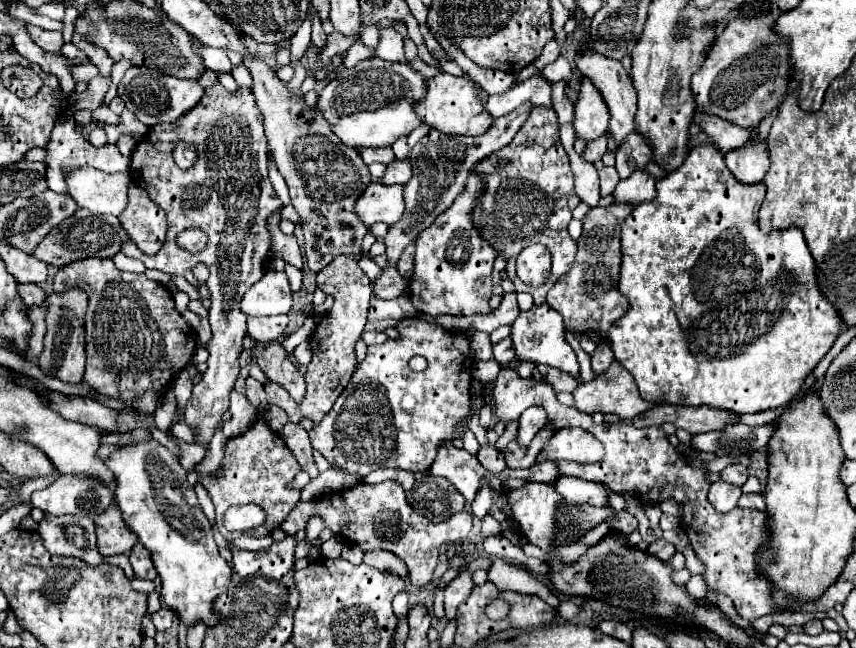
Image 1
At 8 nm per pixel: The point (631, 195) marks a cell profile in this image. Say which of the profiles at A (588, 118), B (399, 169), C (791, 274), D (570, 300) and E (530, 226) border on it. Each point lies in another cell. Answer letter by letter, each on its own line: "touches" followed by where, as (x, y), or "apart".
A: apart
B: apart
C: touches (648, 199)
D: touches (623, 202)
E: apart

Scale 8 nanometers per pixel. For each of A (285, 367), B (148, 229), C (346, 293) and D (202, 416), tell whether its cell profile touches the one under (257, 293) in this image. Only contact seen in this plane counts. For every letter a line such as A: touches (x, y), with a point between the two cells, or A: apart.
A: apart
B: apart
C: apart
D: touches (244, 294)

